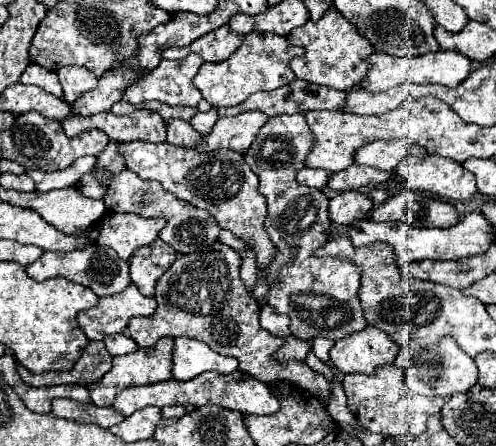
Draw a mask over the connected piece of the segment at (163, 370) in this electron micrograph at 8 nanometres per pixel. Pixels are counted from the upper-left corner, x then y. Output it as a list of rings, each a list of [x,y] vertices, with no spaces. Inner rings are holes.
[[[165,337],[165,339],[159,339],[159,343],[151,349],[137,349],[135,353],[129,353],[123,357],[113,357],[113,369],[103,379],[89,385],[91,401],[97,407],[111,407],[111,403],[115,401],[115,395],[127,387],[143,387],[143,385],[153,385],[153,383],[173,379],[173,375],[171,375],[173,349],[175,349],[173,339]]]

